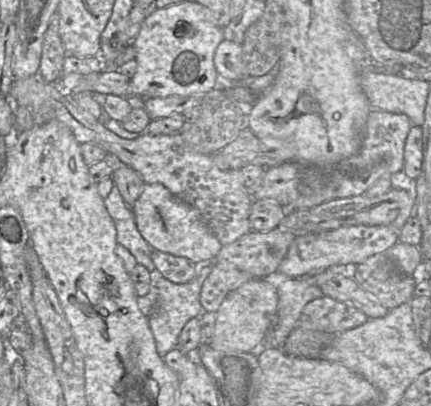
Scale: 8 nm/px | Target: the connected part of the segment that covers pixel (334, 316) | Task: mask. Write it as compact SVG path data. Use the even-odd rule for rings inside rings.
M323 296L303 308L297 327L314 332L339 333L358 327L368 319L360 310Z

